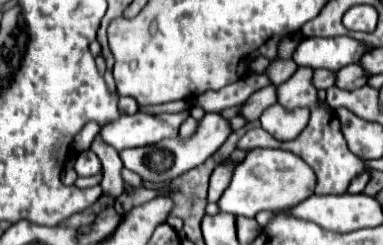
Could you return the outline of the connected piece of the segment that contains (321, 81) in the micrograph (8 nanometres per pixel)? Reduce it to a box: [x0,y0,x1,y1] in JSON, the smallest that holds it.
[313,70,335,90]

